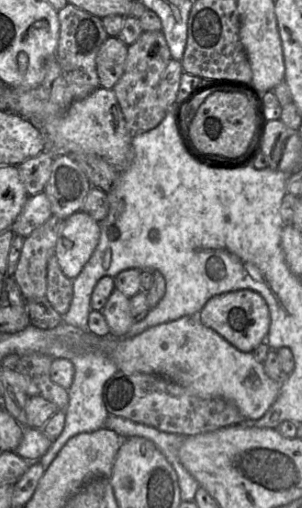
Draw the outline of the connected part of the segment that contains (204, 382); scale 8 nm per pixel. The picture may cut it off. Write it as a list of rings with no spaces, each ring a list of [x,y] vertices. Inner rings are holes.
[[[198,315],[184,316],[178,320],[150,327],[134,337],[99,337],[81,330],[78,346],[84,350],[101,351],[116,364],[118,371],[126,374],[144,373],[158,375],[185,388],[202,399],[222,398],[234,403],[246,421],[260,419],[277,399],[282,381],[271,379],[264,364],[257,362],[250,352],[241,352],[214,330],[204,326]]]

